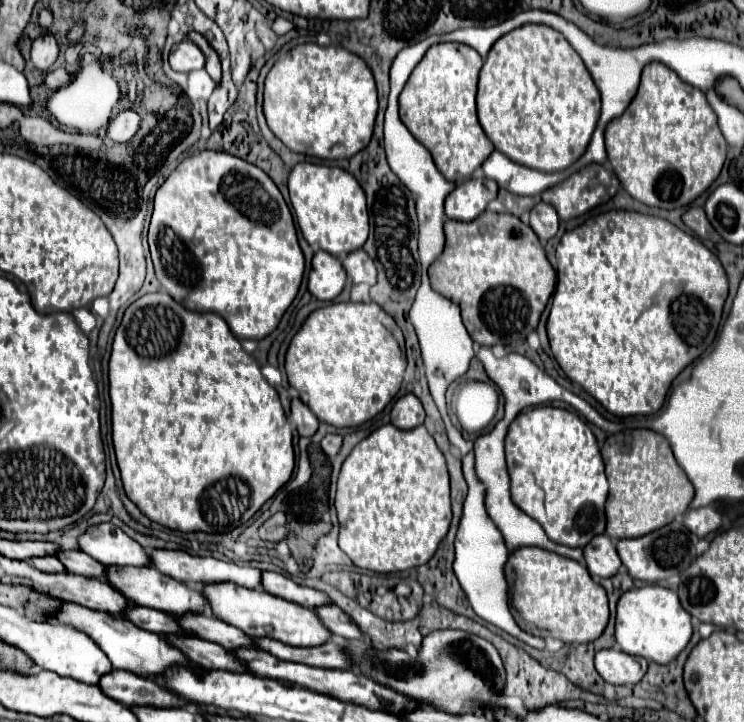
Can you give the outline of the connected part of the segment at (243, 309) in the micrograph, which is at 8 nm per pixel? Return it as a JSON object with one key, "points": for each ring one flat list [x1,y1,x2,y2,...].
{"points":[[204,150,186,156,158,188,148,230,154,272,162,288,194,312,220,314,236,338,266,338,298,294,304,256,298,246,292,214,270,176,258,166,226,152]]}

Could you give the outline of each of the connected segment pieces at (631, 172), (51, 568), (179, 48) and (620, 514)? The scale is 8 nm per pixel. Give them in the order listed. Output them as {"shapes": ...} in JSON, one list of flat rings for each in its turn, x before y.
{"shapes":[[[650,62,648,66,644,66,636,96,632,98,622,116,610,120,604,132,604,140,608,160,612,162,614,172,626,192,646,206,666,210,688,206,694,198,698,198,718,178,728,148,718,128,716,114,710,108,704,92,680,80,674,70,660,62]],[[36,556,30,562,42,572,64,572,64,566,58,562,56,556]],[[182,40,174,46,174,50,170,54,170,66,176,72,200,70,200,68,204,68,204,54,200,52,200,48,194,42]],[[648,428,626,430,624,434,610,436,600,452,610,482,606,500,606,534,612,540,648,534,688,510,688,504,694,498,694,488,672,456,670,444,662,434]]]}

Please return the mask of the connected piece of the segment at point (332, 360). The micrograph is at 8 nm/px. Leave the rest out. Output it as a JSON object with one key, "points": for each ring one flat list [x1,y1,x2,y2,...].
{"points":[[336,302,314,310,292,338,284,362,288,384,298,390,300,400,316,414,320,422,332,424,336,428,360,426,382,412,386,404,398,394,406,370,406,358,392,332,380,322,378,310,382,310,378,304]]}

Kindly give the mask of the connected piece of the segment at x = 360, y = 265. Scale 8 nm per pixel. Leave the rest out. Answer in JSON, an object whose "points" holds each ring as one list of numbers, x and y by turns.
{"points":[[364,250,350,252,342,264,344,264,344,270,352,278,354,284,372,286,376,282,376,266,374,266,372,258]]}

